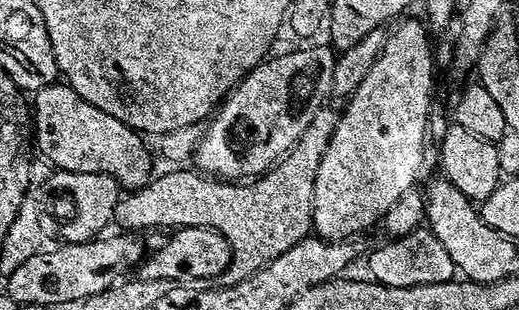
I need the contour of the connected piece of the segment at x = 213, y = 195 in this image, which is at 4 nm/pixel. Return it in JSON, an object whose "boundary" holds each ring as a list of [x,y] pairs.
{"boundary":[[[337,90],[320,109],[314,123],[304,129],[297,145],[266,174],[249,181],[227,181],[207,177],[197,169],[166,169],[170,171],[163,175],[155,174],[149,183],[129,190],[119,198],[114,210],[114,223],[126,229],[211,227],[225,237],[232,249],[232,261],[228,269],[218,275],[217,286],[231,287],[252,277],[252,273],[276,261],[280,253],[288,253],[292,245],[311,234],[316,173],[332,141],[332,133],[344,129],[354,112],[356,95],[350,91]]]}

